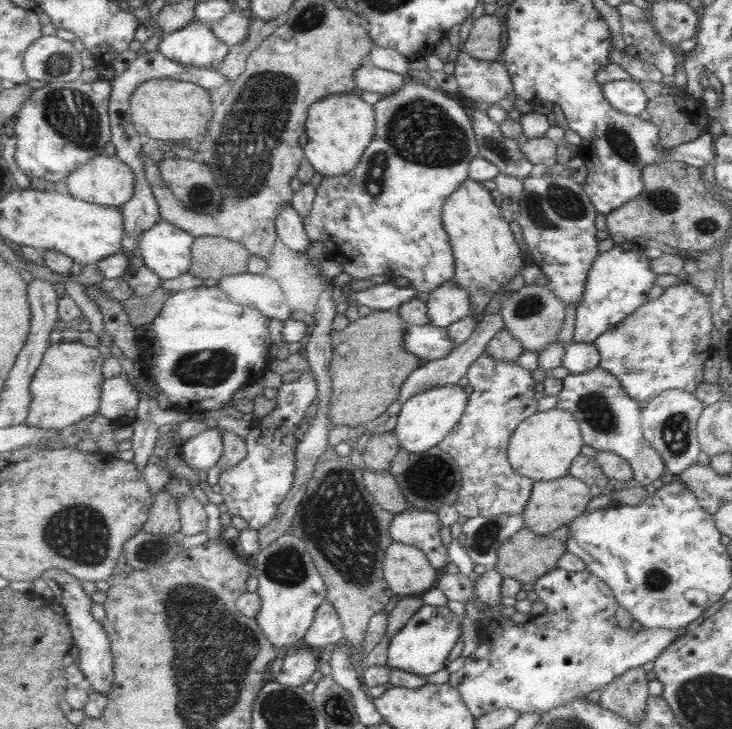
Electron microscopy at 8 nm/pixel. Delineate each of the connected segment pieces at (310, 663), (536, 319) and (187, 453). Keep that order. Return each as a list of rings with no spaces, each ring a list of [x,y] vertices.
[[[314,648],[286,654],[276,681],[285,686],[304,687],[318,671],[320,659],[320,650]]]
[[[540,282],[524,285],[518,291],[510,292],[500,309],[506,329],[523,342],[524,349],[533,352],[541,352],[550,346],[551,342],[557,340],[561,326],[565,322],[565,310],[567,305],[563,303],[563,299],[546,284]]]
[[[213,427],[183,442],[179,448],[182,458],[193,470],[207,471],[218,466],[224,453],[223,431]]]

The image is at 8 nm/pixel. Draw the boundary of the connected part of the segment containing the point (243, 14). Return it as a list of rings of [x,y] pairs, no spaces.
[[[235,9],[225,18],[211,24],[211,27],[221,42],[232,47],[233,45],[240,45],[248,38],[252,22],[253,16],[249,12]]]

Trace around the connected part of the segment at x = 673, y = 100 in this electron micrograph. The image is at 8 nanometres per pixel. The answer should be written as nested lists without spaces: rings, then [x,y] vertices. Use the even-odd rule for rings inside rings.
[[[669,93],[650,99],[647,111],[650,121],[659,128],[661,146],[665,149],[697,138],[712,121],[712,114],[703,106],[701,99],[687,93]]]

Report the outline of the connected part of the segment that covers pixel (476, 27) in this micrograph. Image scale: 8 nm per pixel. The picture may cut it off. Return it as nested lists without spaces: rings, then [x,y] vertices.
[[[500,12],[483,14],[473,20],[472,29],[461,50],[470,58],[483,61],[497,61],[501,54],[501,34],[503,26],[499,20]]]

